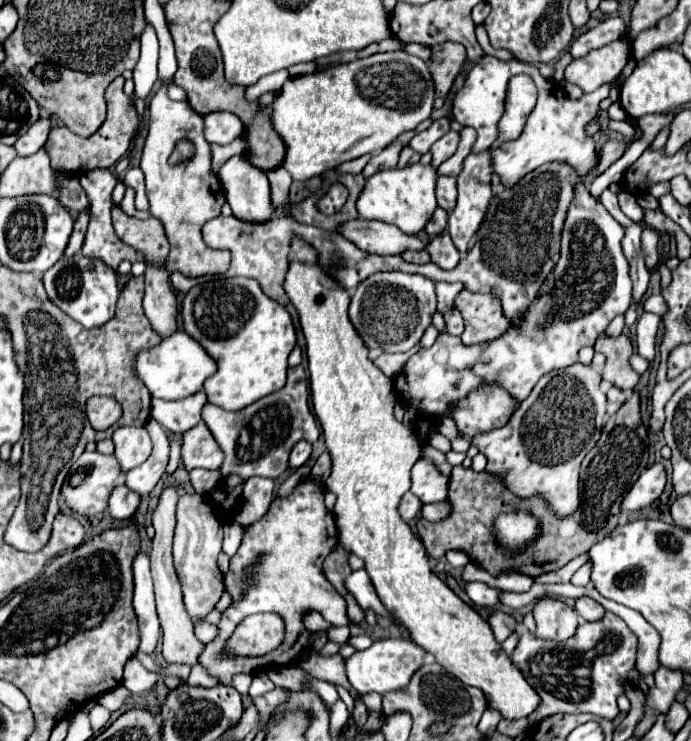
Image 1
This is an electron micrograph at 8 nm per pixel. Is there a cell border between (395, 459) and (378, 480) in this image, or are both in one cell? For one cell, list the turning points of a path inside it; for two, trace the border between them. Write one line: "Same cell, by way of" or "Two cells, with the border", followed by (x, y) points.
Same cell, by way of (391, 472)

